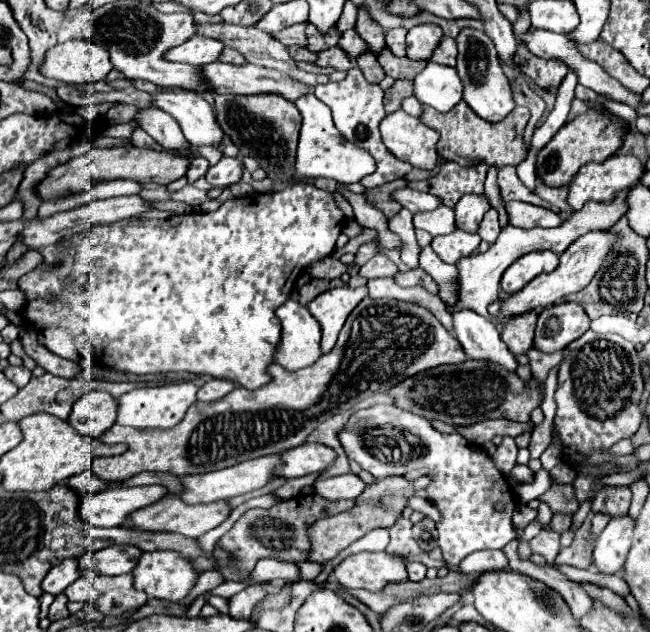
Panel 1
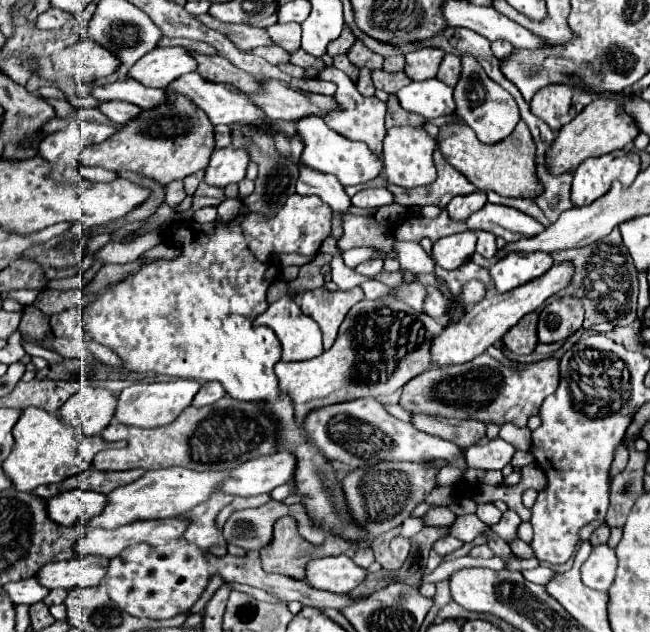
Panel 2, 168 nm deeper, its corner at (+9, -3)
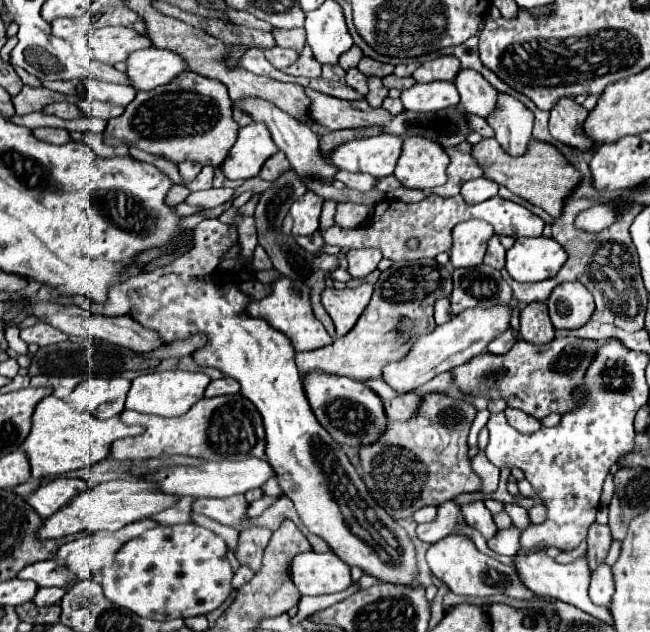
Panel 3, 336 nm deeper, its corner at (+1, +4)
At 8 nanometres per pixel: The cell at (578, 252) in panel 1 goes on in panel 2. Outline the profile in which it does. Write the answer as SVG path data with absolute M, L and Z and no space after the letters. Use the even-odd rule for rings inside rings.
M559 264L559 266L553 266L551 270L547 270L543 276L539 276L539 280L531 280L507 294L497 292L493 296L485 296L479 304L467 308L459 322L447 324L443 328L441 336L437 336L431 342L431 366L443 368L443 366L451 366L451 364L465 364L465 362L473 360L475 356L483 354L489 346L493 346L497 340L501 340L503 334L509 328L513 328L525 314L535 312L549 296L563 290L571 282L571 276L573 276L571 264Z

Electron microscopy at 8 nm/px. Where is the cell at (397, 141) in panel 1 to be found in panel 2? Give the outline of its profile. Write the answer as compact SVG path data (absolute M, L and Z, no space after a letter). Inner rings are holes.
M393 126L387 130L387 136L383 140L383 176L387 178L389 184L397 184L401 188L417 188L417 186L427 186L435 180L437 170L433 164L433 150L435 150L435 140L423 130L423 128L413 128L413 126Z

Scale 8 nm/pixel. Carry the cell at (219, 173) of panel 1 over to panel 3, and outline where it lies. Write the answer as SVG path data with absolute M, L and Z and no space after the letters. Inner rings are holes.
M247 125L239 129L237 141L231 147L227 159L221 165L221 171L227 179L249 179L257 177L261 165L277 153L271 135L267 133L265 125Z

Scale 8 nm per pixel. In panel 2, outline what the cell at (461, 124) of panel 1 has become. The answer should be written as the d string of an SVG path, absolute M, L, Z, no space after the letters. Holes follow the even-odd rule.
M523 120L517 124L511 136L507 136L505 140L493 146L481 144L475 132L471 132L467 124L449 124L441 128L437 146L443 152L445 160L461 174L465 174L467 180L473 186L477 186L477 190L483 190L483 192L493 190L499 196L509 196L509 198L533 198L543 192L543 186L535 170L535 142L531 138L527 124L523 124Z

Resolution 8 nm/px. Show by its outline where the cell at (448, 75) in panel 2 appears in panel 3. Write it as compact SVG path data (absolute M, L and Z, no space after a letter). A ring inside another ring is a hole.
M461 69L453 83L461 95L461 107L467 109L467 113L485 117L491 113L491 109L495 109L495 89L483 79L479 71Z

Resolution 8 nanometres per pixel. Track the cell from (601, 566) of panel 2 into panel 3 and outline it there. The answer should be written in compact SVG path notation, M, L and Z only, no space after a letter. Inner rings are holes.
M603 561L603 563L599 563L599 565L597 565L597 569L595 569L595 571L593 571L593 575L591 575L589 597L591 597L591 601L593 601L593 603L609 607L613 591L615 591L613 571L611 571L611 567Z

